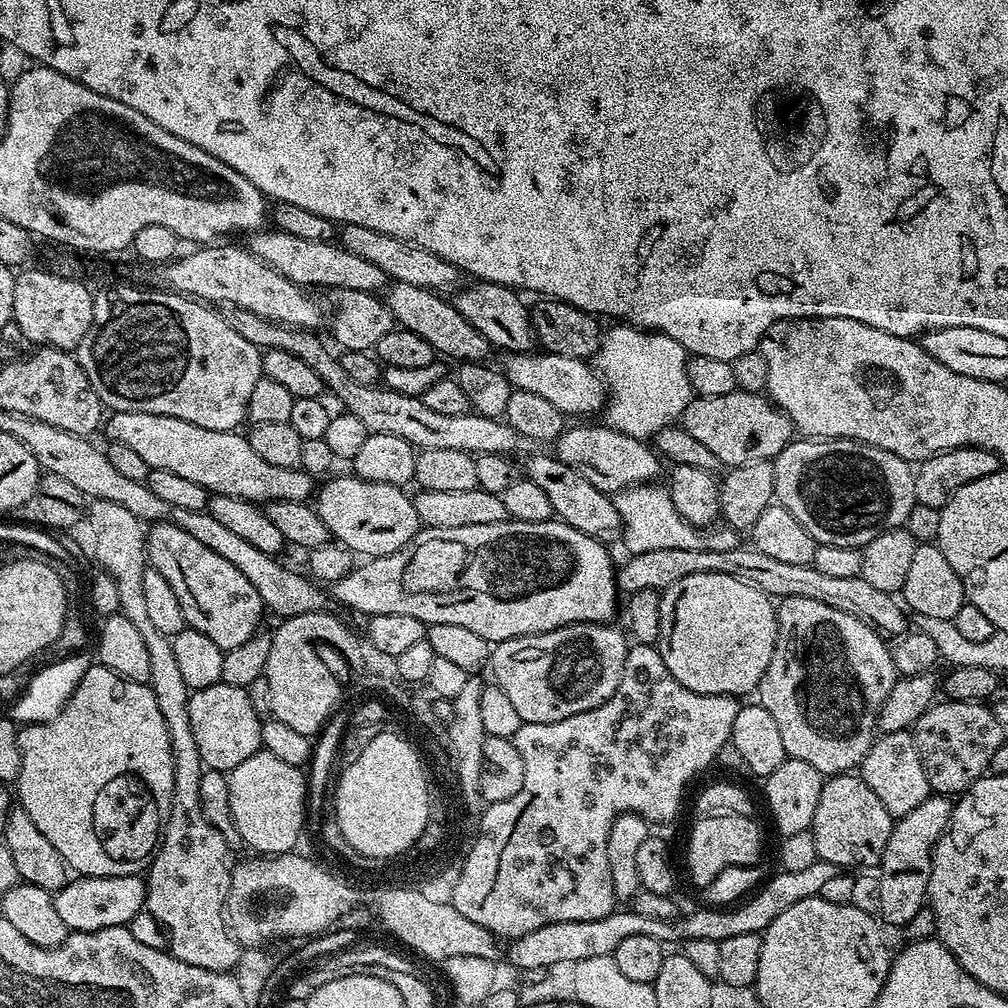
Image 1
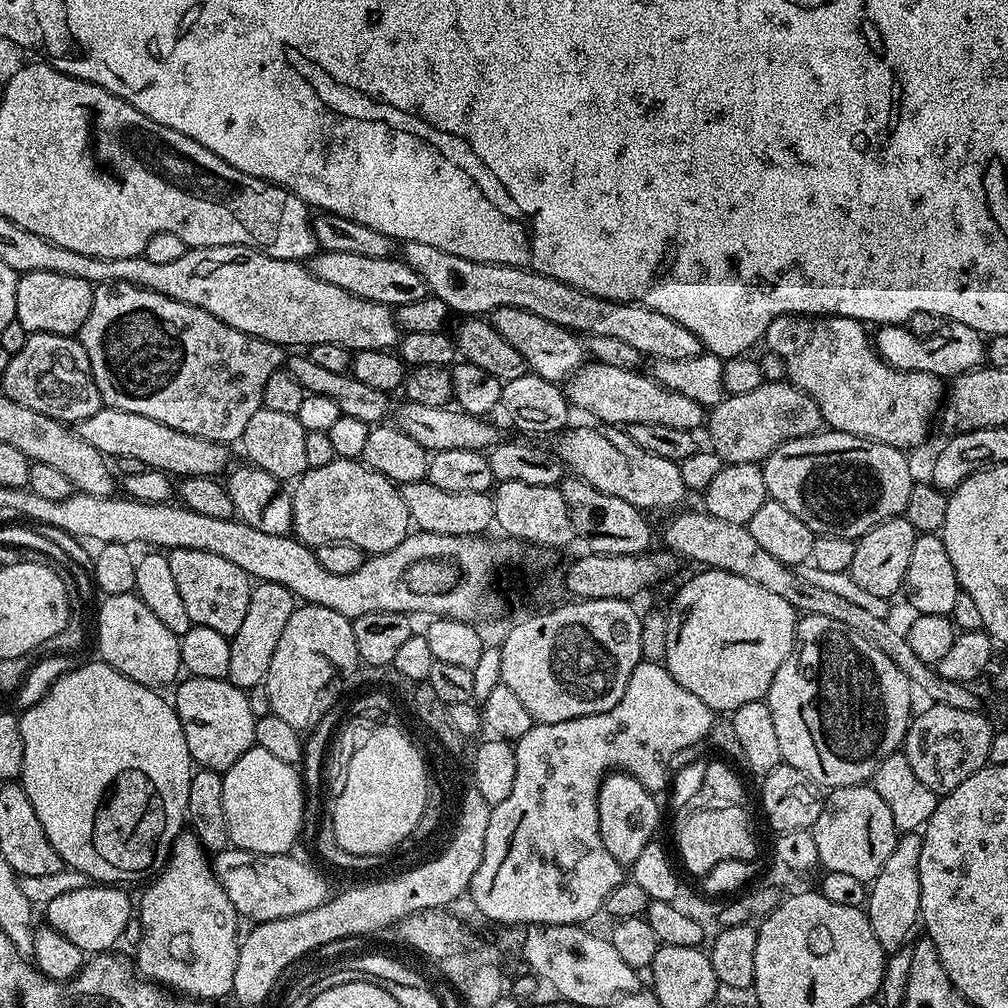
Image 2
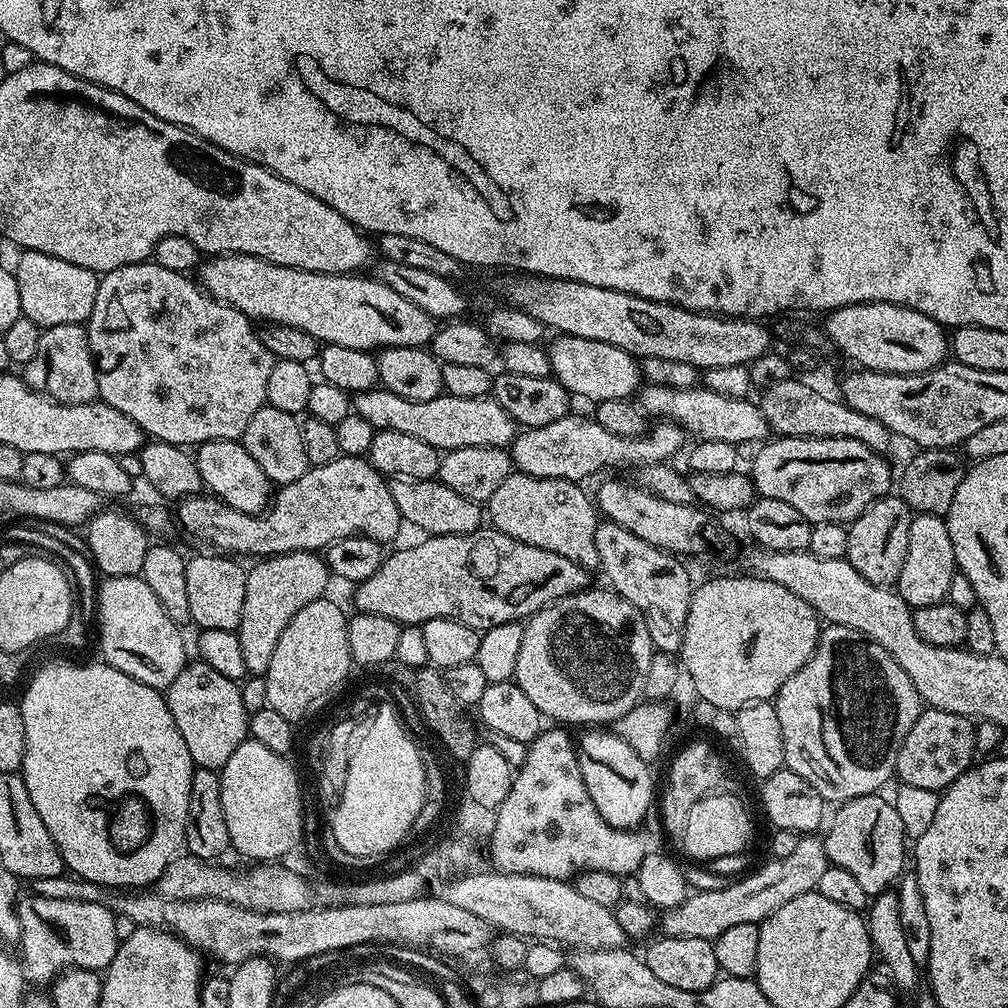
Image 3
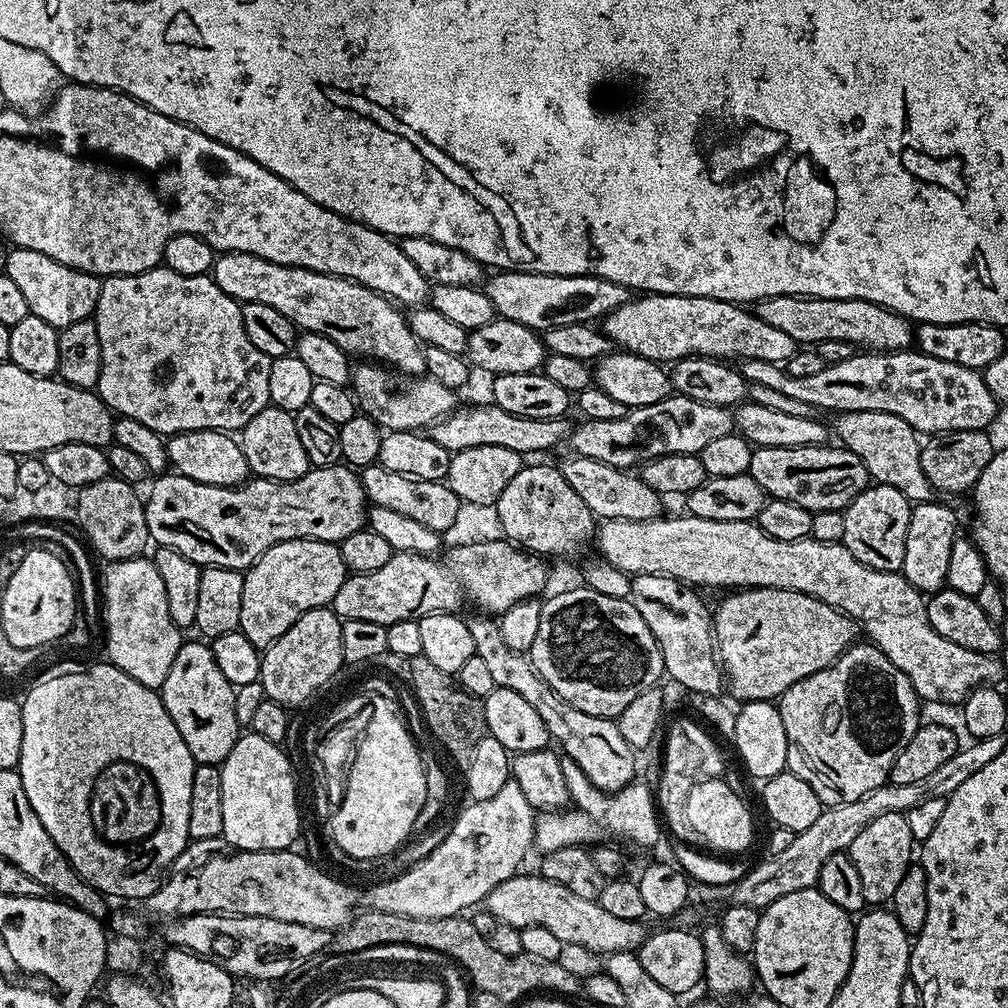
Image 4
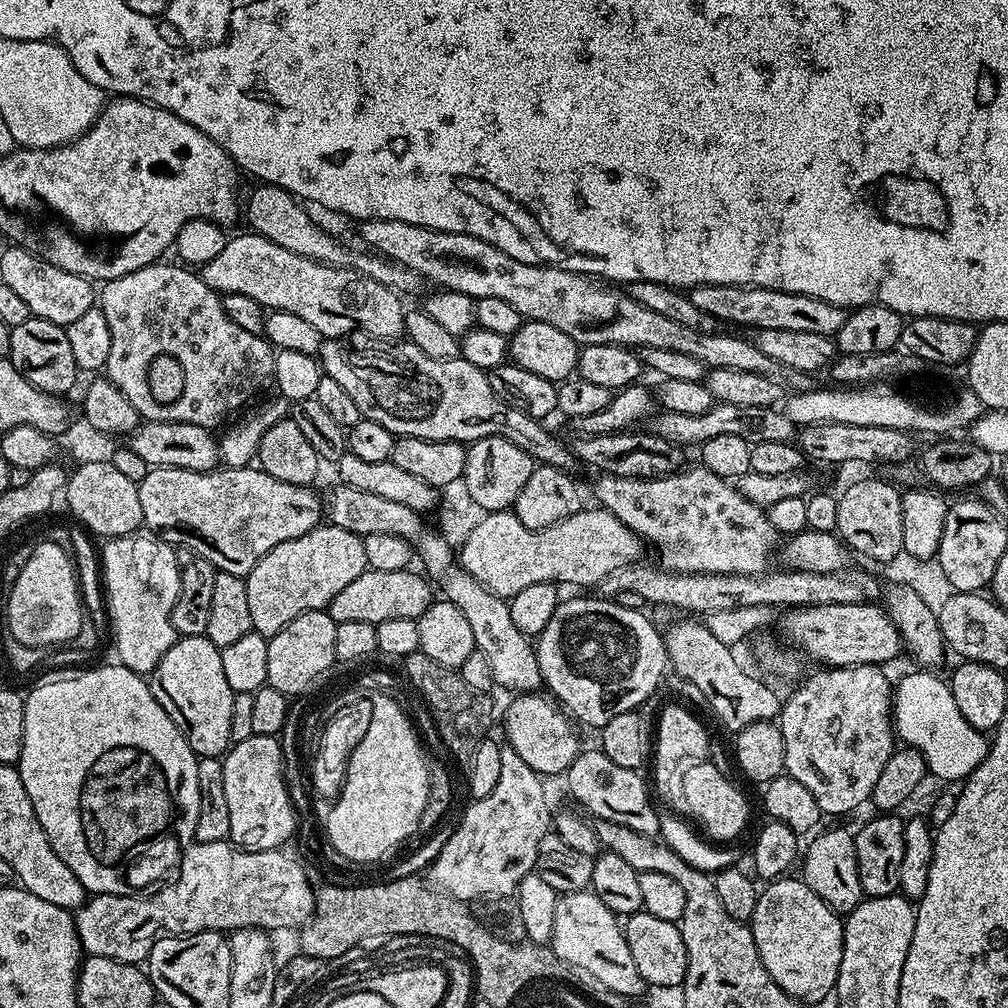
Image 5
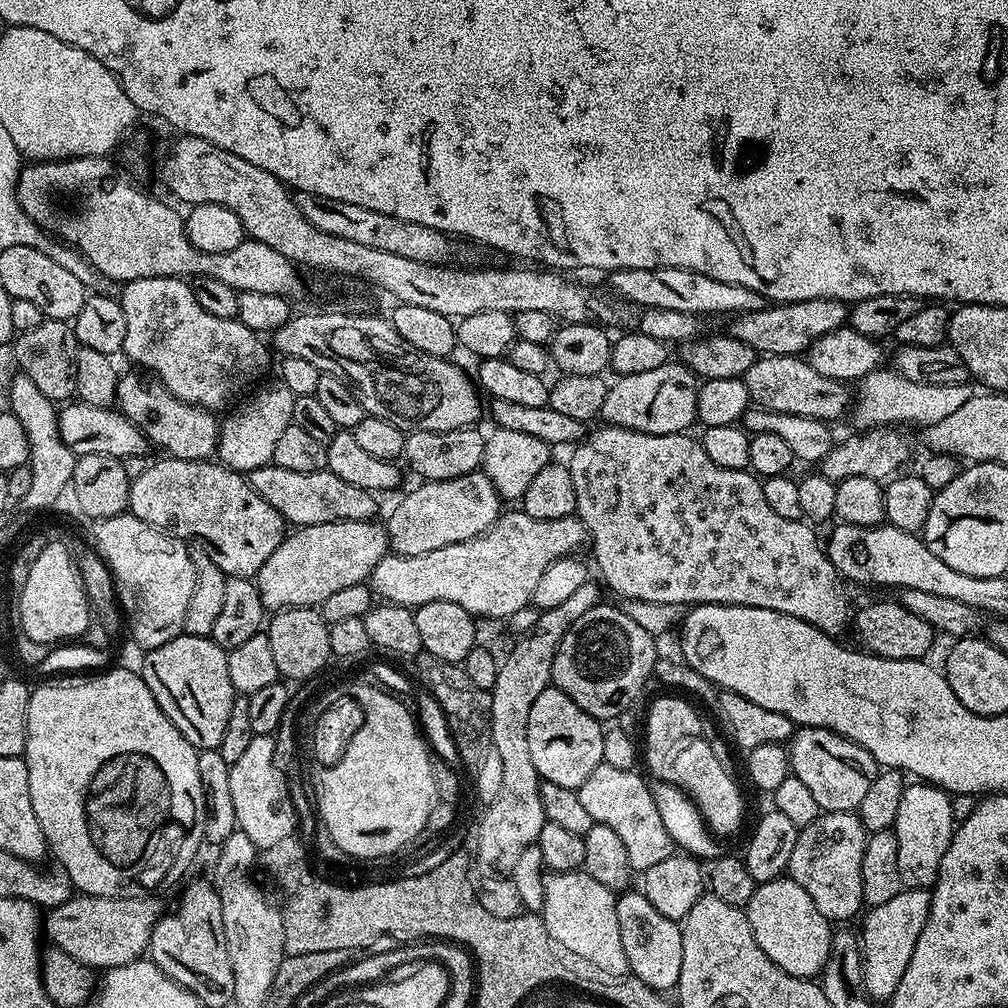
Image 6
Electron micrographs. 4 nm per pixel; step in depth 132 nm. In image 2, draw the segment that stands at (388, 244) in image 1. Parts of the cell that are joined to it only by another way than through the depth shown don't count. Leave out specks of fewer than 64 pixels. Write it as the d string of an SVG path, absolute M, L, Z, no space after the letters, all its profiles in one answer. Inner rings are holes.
M407 242L403 248L402 258L408 263L410 270L422 274L422 278L428 283L429 293L442 298L442 302L446 302L449 313L461 312L459 315L464 318L480 318L502 306L514 306L518 310L530 310L530 314L538 314L538 318L546 318L546 322L554 322L554 326L568 328L584 338L589 336L622 338L622 342L634 346L634 350L638 350L641 357L652 356L653 361L681 360L701 355L702 345L698 337L690 334L686 326L674 322L674 318L666 318L666 314L658 314L658 310L650 310L641 304L624 304L620 300L607 300L601 296L583 292L582 289L570 286L553 276L532 272L528 268L458 258L458 254L446 254L446 250L438 250L438 246L426 246L426 242Z

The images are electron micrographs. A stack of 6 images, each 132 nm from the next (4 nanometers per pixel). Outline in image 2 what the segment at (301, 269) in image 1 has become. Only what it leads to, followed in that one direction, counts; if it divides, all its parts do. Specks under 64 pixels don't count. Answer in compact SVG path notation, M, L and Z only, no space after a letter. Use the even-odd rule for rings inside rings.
M320 250L311 260L307 261L308 271L314 274L314 278L322 278L322 282L330 282L330 286L338 286L341 290L346 290L346 294L354 294L358 298L366 298L370 302L386 304L389 308L395 310L398 306L406 306L406 302L422 302L430 293L428 283L422 278L422 274L410 270L410 266L403 258L365 258L363 254L346 254L330 250L329 252Z

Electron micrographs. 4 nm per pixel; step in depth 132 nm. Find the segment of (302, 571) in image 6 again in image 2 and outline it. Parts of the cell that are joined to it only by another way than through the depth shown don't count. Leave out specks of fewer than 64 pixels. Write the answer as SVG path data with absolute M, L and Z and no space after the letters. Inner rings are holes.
M257 583L250 594L250 606L246 606L246 619L238 634L230 639L230 670L226 679L236 688L245 690L264 683L270 670L270 658L274 658L274 649L278 647L278 638L282 638L282 630L286 630L286 622L290 622L290 614L298 606L292 591L286 586Z

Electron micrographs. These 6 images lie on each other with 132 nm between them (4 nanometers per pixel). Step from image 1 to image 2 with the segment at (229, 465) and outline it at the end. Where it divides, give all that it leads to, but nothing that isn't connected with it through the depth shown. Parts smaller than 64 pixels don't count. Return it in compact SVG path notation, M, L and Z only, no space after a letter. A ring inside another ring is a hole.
M105 406L98 410L98 414L81 420L74 430L106 457L139 458L145 468L155 468L173 478L219 477L229 467L229 445L198 438L194 434L182 434L182 430L174 430L174 426L166 426L154 418L142 418L142 414L130 414L126 410Z

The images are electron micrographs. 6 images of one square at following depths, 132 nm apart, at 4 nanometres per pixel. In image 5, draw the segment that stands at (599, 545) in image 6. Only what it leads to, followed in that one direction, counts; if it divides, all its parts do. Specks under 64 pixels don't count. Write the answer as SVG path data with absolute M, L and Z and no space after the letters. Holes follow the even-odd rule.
M685 466L678 472L671 472L668 476L659 476L658 478L650 478L643 480L642 478L622 478L621 476L609 476L607 474L597 475L596 485L593 486L592 492L596 495L595 503L601 508L605 508L610 514L614 514L614 518L618 518L618 522L622 522L635 536L640 537L641 541L653 544L660 551L659 567L667 569L673 573L702 573L712 575L758 575L769 571L772 555L777 555L778 545L781 543L782 537L776 532L774 526L770 524L770 518L767 511L759 508L754 502L750 502L750 498L743 496L730 480L718 478L718 474L714 474L710 470L706 470L702 466Z

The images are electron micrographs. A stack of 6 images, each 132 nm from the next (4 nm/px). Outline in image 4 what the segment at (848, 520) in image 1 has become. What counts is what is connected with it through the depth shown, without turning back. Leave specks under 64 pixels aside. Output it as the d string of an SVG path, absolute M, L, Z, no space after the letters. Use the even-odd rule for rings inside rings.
M815 444L793 448L756 448L747 473L773 500L798 502L798 506L806 506L806 510L813 513L822 510L839 512L847 508L863 488L869 487L870 477L858 454L843 446L832 447Z

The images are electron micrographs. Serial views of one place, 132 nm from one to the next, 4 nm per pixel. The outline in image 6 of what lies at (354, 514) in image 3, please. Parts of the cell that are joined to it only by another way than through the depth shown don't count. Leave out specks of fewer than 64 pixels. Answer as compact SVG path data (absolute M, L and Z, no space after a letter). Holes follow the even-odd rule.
M175 458L153 459L148 468L138 478L130 481L130 498L128 512L142 518L152 528L167 532L177 540L190 542L191 547L206 550L210 562L218 566L227 577L255 577L260 568L278 550L286 535L286 521L266 498L253 490L241 473L222 465L220 462L206 460L177 460Z

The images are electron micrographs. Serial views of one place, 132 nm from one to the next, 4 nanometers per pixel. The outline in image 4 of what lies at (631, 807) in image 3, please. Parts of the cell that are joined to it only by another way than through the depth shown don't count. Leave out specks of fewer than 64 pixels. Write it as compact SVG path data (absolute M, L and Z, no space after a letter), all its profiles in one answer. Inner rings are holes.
M484 614L473 615L468 620L470 635L474 638L476 655L483 658L492 673L496 687L514 690L542 717L546 722L546 730L553 741L556 740L559 751L570 757L590 778L594 786L603 792L620 792L633 783L636 776L636 756L634 749L627 744L619 733L619 726L615 719L607 716L585 714L578 710L578 706L570 706L561 696L548 685L534 670L531 659L525 653L510 650L506 642L502 642L502 630L495 619Z

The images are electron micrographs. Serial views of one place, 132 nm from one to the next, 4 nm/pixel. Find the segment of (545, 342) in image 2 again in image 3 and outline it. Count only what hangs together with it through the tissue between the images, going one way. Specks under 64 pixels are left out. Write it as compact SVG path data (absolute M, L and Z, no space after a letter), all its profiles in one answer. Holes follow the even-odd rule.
M557 335L555 339L546 348L552 376L573 397L581 396L595 405L606 402L606 398L626 400L637 395L642 384L637 357L618 346L610 346L610 342L594 342L590 338L561 335Z

